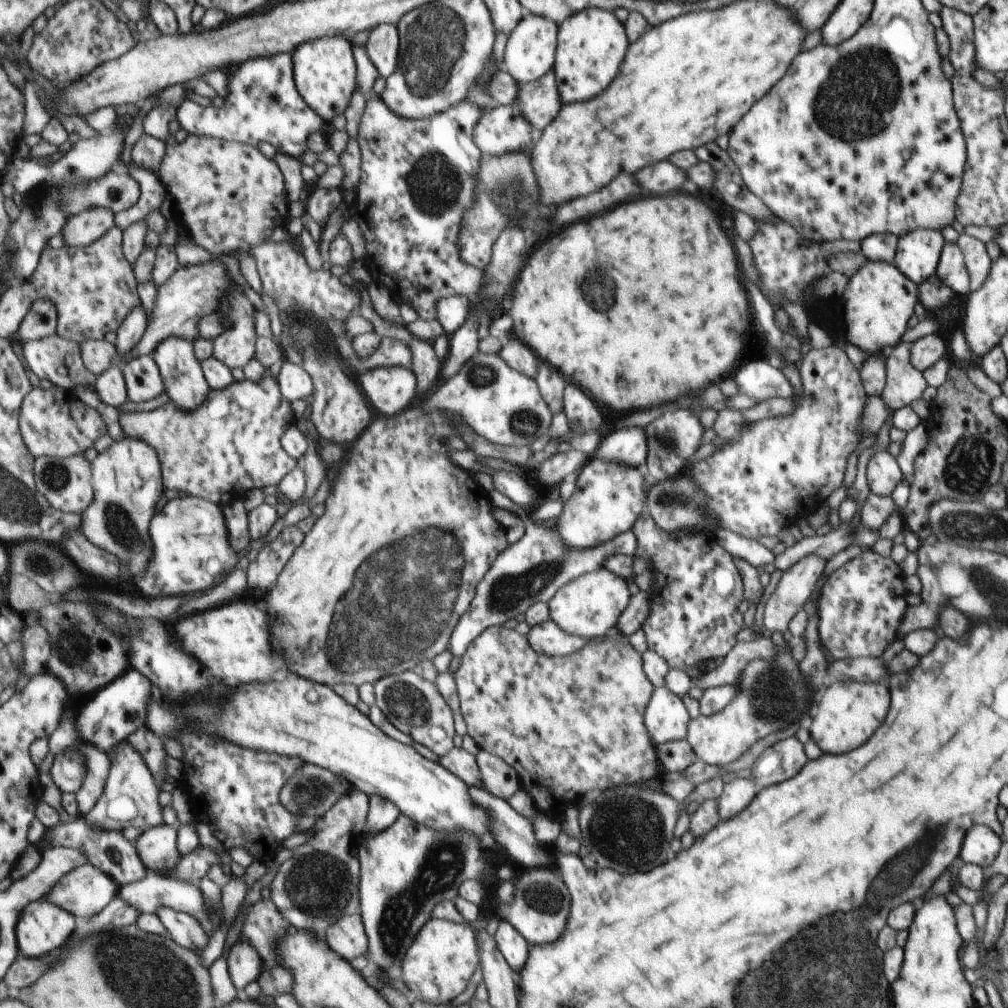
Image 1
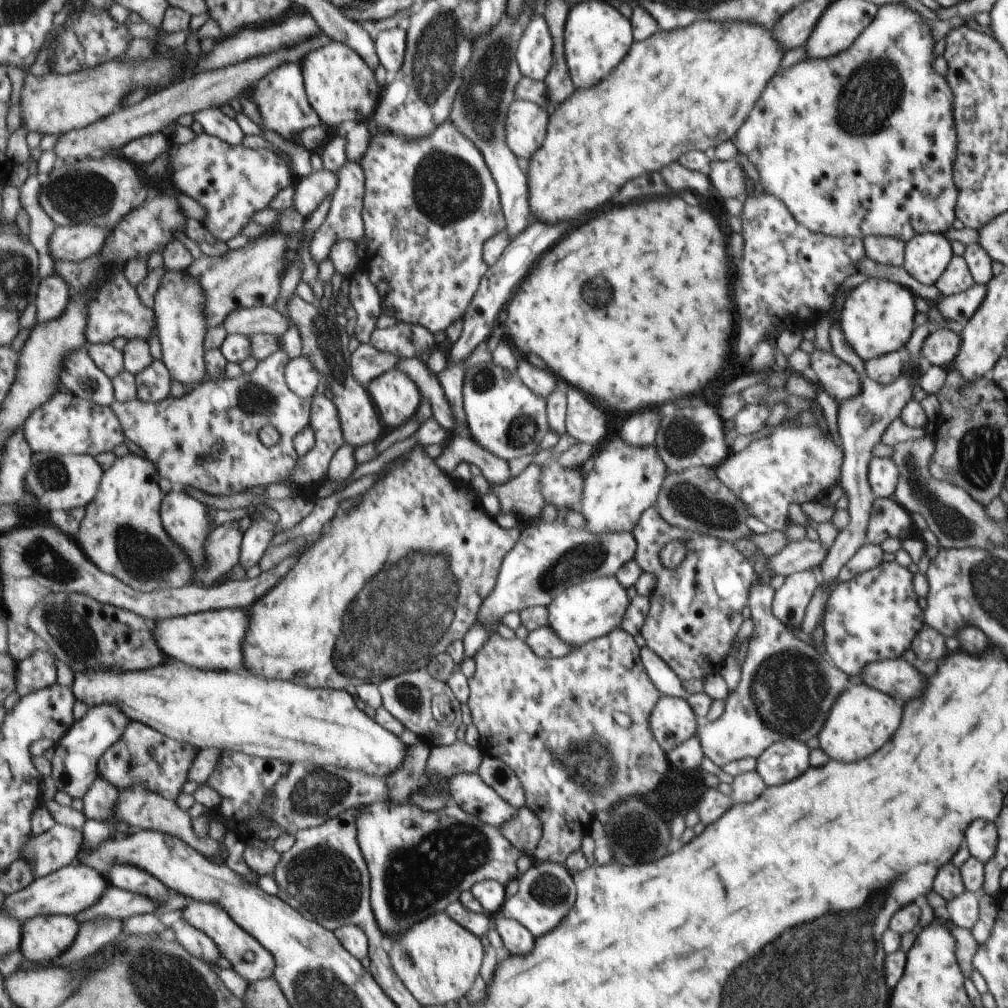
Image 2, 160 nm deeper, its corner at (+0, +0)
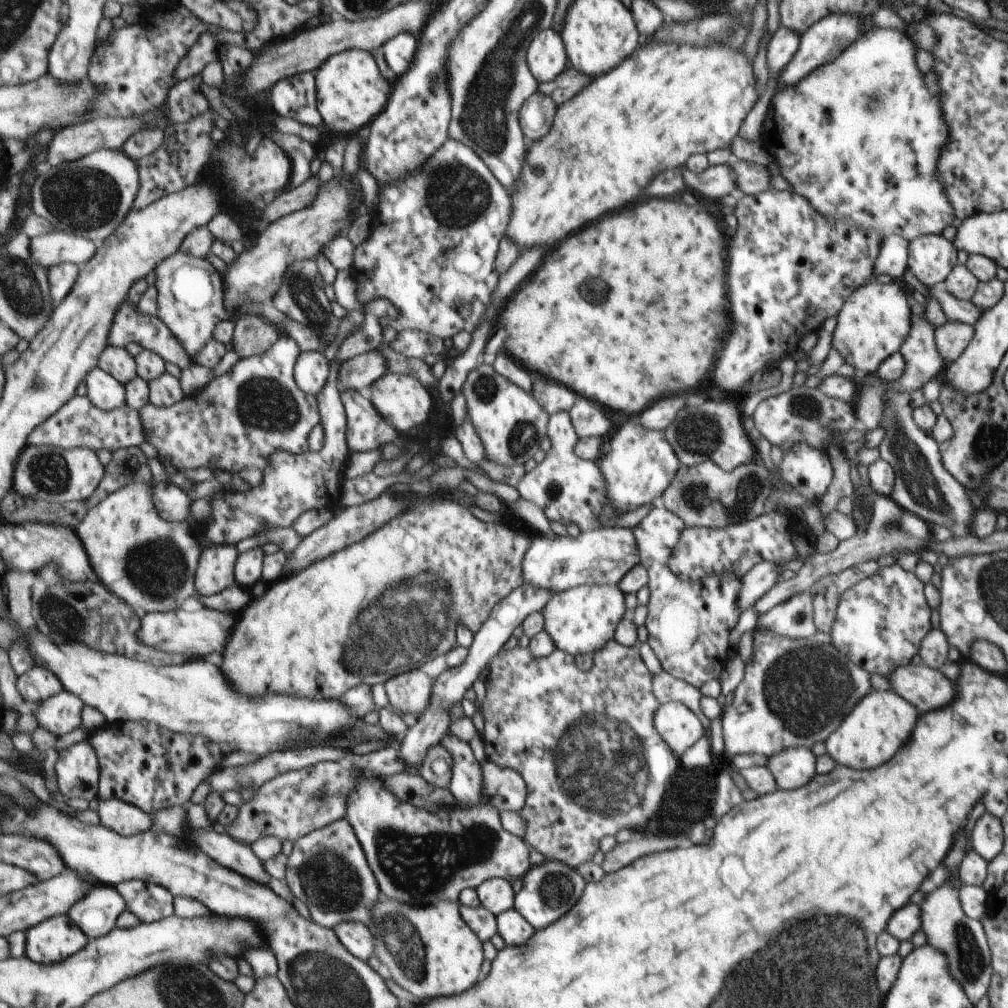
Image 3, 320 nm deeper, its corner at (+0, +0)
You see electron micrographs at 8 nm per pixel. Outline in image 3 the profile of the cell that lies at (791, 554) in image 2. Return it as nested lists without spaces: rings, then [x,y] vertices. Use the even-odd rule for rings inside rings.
[[[762,561],[755,564],[740,579],[742,588],[738,594],[739,612],[752,606],[767,590],[770,590],[779,580],[781,572],[779,564]]]

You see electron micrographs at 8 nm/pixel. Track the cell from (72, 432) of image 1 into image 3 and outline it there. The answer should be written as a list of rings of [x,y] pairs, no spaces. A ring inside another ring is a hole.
[[[75,395],[53,417],[49,417],[43,425],[40,425],[31,434],[29,440],[29,444],[34,446],[51,446],[71,450],[76,447],[86,447],[95,451],[106,449],[114,453],[123,448],[138,447],[143,442],[147,443],[148,432],[140,412],[129,405],[114,411],[104,411],[95,406],[87,395]]]

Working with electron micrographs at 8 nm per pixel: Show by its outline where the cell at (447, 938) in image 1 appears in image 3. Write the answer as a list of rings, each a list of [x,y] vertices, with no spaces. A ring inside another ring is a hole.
[[[393,898],[375,904],[375,953],[394,982],[421,1000],[465,994],[478,985],[483,966],[483,941],[463,920],[461,903],[443,900],[431,906],[407,906]]]

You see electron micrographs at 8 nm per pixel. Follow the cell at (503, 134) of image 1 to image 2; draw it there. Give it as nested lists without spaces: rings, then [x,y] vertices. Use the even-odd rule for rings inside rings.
[[[515,99],[504,118],[505,144],[517,158],[527,160],[541,146],[548,123],[547,110],[531,101]]]

